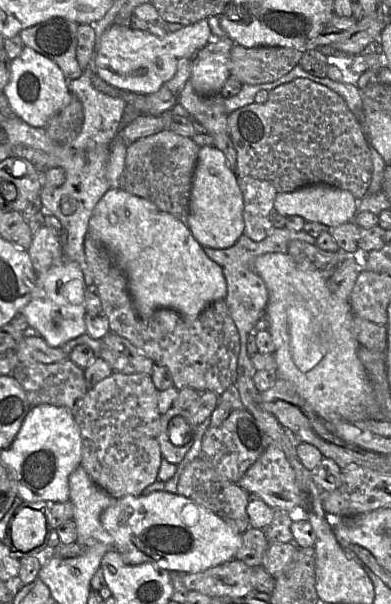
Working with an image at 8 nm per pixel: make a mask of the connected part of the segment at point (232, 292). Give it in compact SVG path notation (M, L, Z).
M274 228L269 236L260 242L255 242L243 234L235 245L227 249L203 247L205 254L222 268L226 280L227 295L225 300L240 338L237 378L244 370L249 371L251 376L253 374L253 365L247 351L247 341L249 335L259 326L269 300L267 286L262 278L255 272L253 262L257 257L267 253L287 253L289 244L294 240L316 244L316 239L310 238L301 231Z

